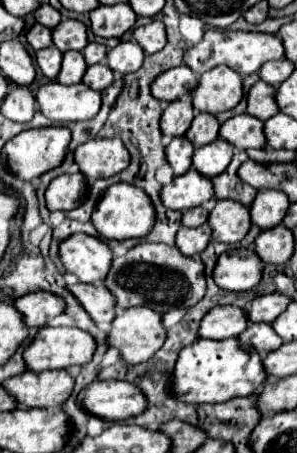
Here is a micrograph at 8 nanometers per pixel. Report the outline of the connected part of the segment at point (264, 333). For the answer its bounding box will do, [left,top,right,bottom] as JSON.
[237,324,281,354]

